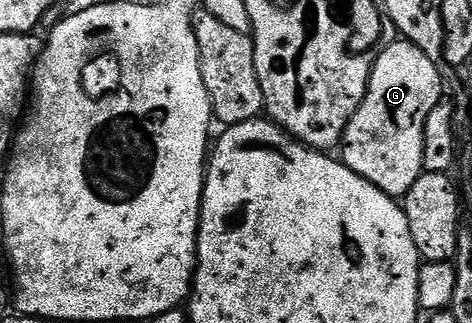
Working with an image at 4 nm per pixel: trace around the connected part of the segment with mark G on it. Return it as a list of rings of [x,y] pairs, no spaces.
[[[398,38],[387,43],[374,61],[364,102],[360,102],[356,114],[346,127],[340,148],[342,163],[347,164],[352,171],[360,174],[368,182],[375,184],[384,194],[405,198],[408,190],[412,190],[412,182],[416,182],[416,178],[420,178],[424,171],[422,166],[424,122],[428,122],[428,114],[432,114],[432,106],[439,104],[442,99],[444,99],[444,83],[441,80],[439,65],[430,61],[428,55],[406,39]]]

